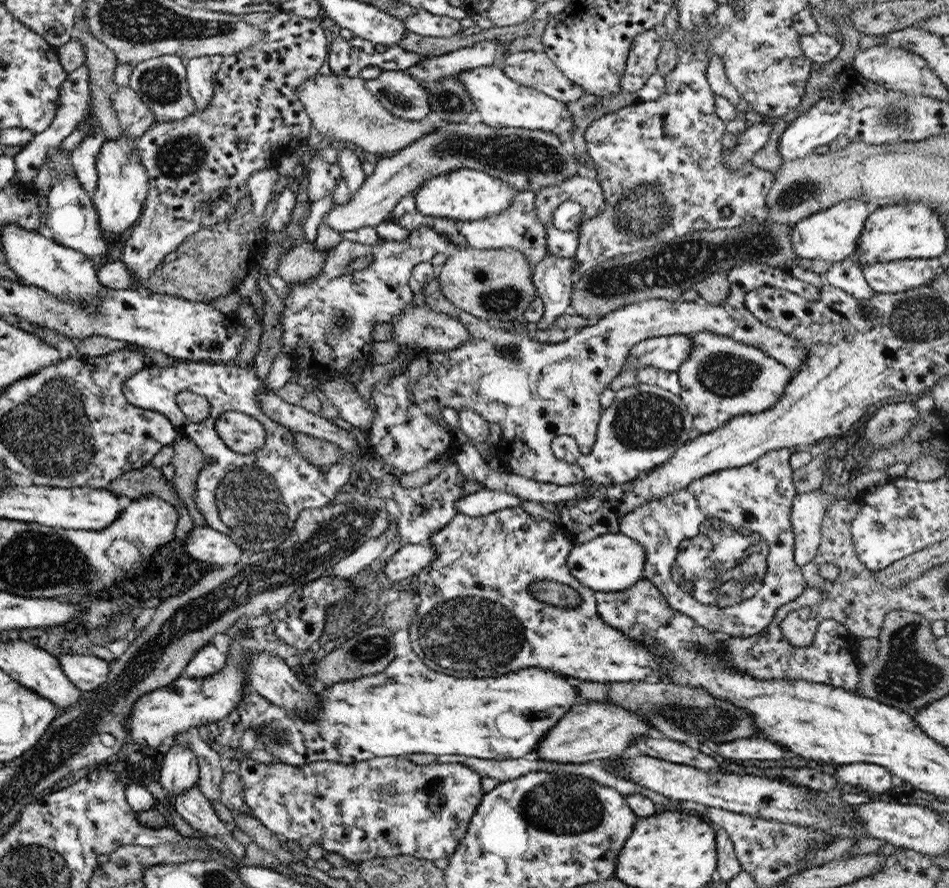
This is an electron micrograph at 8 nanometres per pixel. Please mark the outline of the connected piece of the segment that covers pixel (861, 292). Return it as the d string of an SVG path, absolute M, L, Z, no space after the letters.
M851 260L832 263L832 267L822 275L822 278L824 283L841 288L858 300L868 300L876 294L858 263Z

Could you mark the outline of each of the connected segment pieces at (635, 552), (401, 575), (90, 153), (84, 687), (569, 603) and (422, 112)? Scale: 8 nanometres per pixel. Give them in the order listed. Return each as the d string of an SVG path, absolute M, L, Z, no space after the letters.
M618 532L574 544L567 556L567 567L584 586L598 592L616 592L626 590L643 578L645 560L644 547L633 538Z
M431 542L403 545L384 564L384 574L394 584L426 568L437 555Z
M98 126L91 135L84 137L84 140L69 153L71 167L82 189L88 193L90 198L95 194L98 180L96 161L106 140L104 131Z
M66 654L58 662L72 686L83 692L102 687L108 679L108 662L91 654Z
M536 580L528 584L528 592L534 600L554 608L578 608L582 604L582 594L574 588L554 582L554 580Z
M383 70L378 78L366 80L365 87L390 114L398 118L422 120L433 112L427 88L407 71Z

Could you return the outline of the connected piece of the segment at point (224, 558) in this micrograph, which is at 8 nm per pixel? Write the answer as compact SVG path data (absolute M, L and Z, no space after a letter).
M194 525L181 541L188 556L199 562L222 567L234 565L240 555L246 552L234 544L229 536L207 526Z

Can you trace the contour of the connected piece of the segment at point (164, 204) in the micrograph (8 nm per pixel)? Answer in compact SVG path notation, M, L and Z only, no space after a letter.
M293 12L273 13L261 29L267 34L263 40L246 50L223 56L207 110L195 111L182 120L158 120L136 139L140 164L148 176L148 195L140 221L122 250L121 261L138 288L147 288L147 280L163 262L164 256L174 252L188 237L200 230L224 224L236 211L240 199L249 194L246 190L248 179L254 173L275 167L283 155L305 143L310 130L313 130L295 92L299 84L318 74L326 60L328 48L321 19L318 16L314 19L296 16Z

